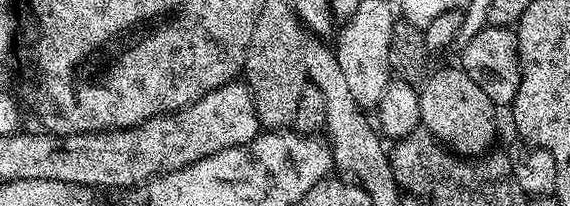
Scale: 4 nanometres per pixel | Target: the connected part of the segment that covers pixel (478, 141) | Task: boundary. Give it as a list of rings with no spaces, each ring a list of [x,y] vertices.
[[[460,67],[432,73],[424,78],[419,89],[419,111],[424,129],[432,133],[442,145],[458,154],[488,154],[497,137],[498,110],[493,101],[487,99],[487,94],[480,89],[479,83],[475,83],[475,79],[471,79],[471,75],[467,75]]]

